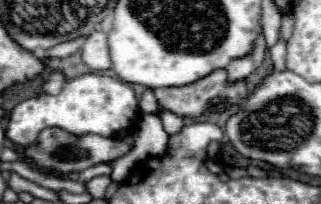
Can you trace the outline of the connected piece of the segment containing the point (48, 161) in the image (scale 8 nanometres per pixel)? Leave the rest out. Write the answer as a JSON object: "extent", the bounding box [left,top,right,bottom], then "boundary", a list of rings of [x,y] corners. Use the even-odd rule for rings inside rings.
{"extent":[23,127,131,179],"boundary":[[[47,127],[39,133],[39,139],[27,147],[23,147],[23,161],[33,169],[33,171],[39,171],[47,177],[61,177],[65,179],[67,175],[71,173],[81,173],[93,165],[99,165],[99,163],[111,163],[119,157],[123,157],[131,147],[115,137],[115,139],[103,139],[103,135],[71,135],[67,131],[63,131],[61,127]]]}

